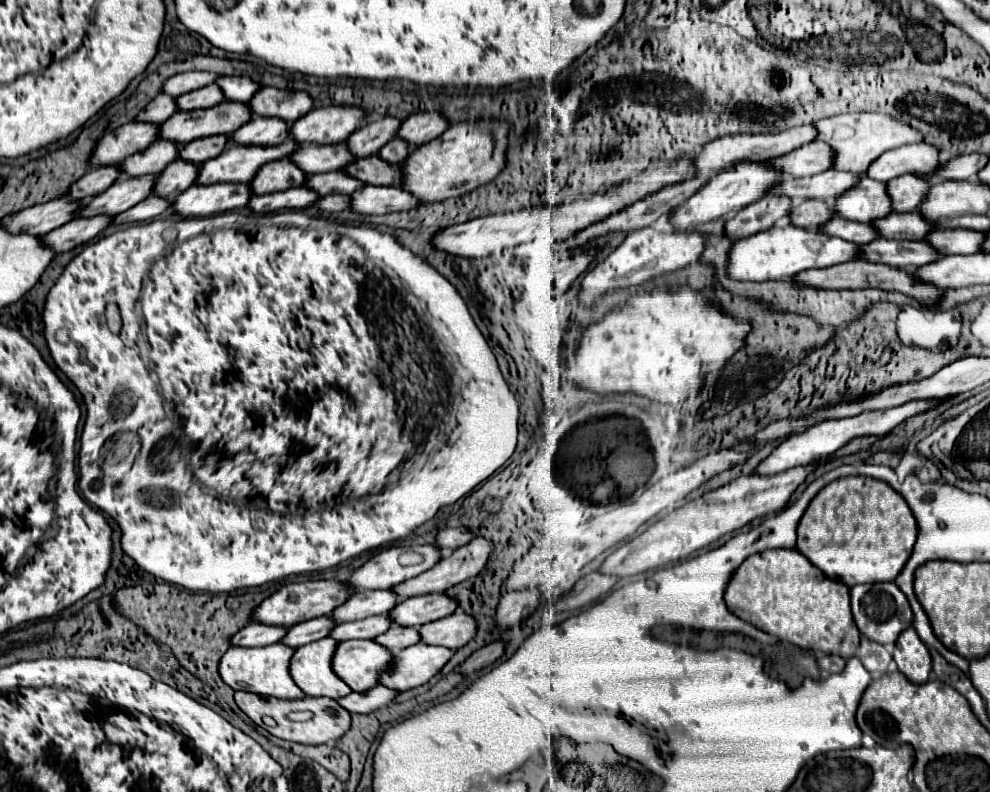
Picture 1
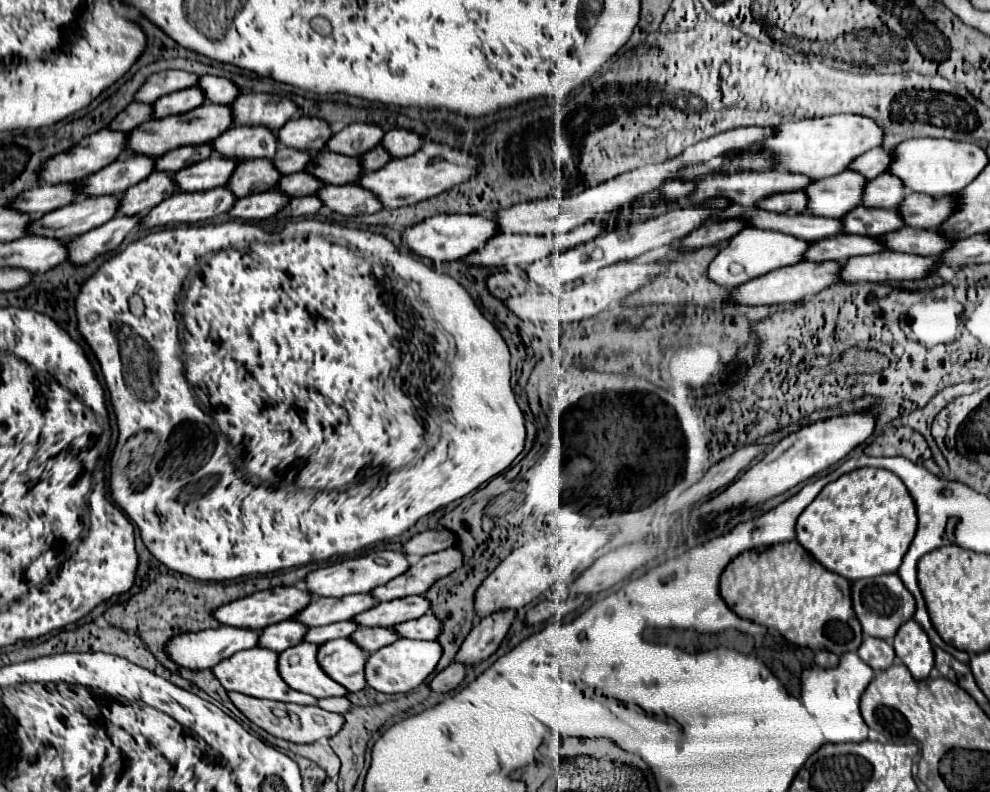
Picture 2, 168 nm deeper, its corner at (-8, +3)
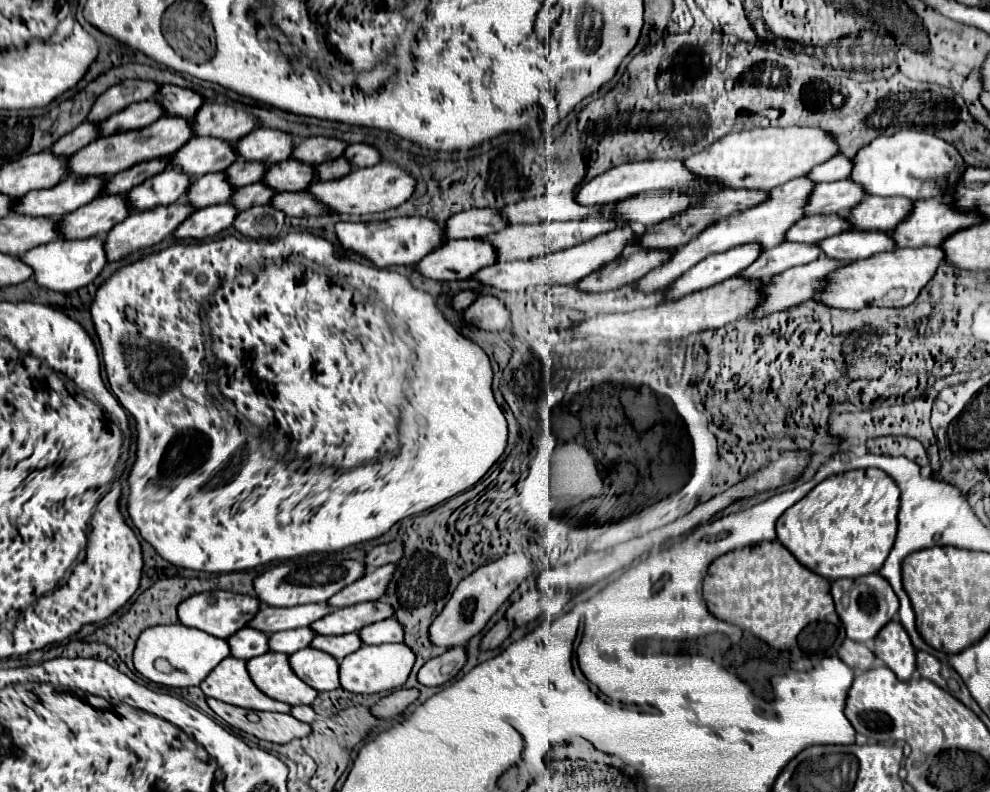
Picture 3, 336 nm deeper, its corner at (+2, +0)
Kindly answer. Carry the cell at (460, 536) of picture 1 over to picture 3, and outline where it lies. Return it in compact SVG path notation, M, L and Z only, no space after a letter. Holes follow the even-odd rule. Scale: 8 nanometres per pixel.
M398 540L388 542L388 544L380 544L380 546L370 548L370 550L366 552L364 566L366 566L366 570L374 570L374 568L378 568L378 566L392 564L392 562L400 560L400 552L402 552L402 544L400 544Z

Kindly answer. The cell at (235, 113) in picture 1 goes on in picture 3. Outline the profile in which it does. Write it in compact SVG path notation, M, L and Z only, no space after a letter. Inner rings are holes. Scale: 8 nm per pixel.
M162 116L160 120L156 120L154 124L150 124L146 128L132 130L132 132L118 132L116 136L108 136L108 138L90 142L88 146L84 146L82 150L78 150L76 154L72 154L68 158L68 172L78 178L86 178L86 176L108 178L108 176L114 176L116 172L132 168L134 164L156 160L156 158L166 158L172 152L176 152L176 148L180 148L190 138L192 138L190 120Z

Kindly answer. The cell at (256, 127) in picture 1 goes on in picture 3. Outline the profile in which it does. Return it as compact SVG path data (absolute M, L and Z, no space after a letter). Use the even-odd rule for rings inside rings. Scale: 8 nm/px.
M192 138L180 150L176 150L168 166L180 168L188 176L204 176L208 172L222 172L236 160L230 142L216 138Z

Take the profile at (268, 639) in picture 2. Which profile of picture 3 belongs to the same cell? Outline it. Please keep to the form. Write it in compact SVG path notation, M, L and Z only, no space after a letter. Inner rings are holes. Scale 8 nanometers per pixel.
M242 628L240 632L228 638L228 646L230 656L250 660L254 656L268 652L268 636L264 636L264 632L256 632L254 628Z

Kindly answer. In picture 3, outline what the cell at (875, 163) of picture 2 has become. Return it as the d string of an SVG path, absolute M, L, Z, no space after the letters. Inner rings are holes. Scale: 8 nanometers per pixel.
M832 156L830 160L826 160L824 164L818 164L816 168L812 168L806 178L812 182L836 182L836 180L844 180L848 178L848 172L852 170L852 162L846 156Z

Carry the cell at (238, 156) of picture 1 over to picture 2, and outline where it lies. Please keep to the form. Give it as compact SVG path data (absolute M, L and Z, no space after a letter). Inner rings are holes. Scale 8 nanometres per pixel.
M212 153L206 161L198 165L190 165L178 173L174 173L174 181L178 181L180 191L208 191L214 187L228 185L234 169L238 167L240 159L228 159L220 153Z

